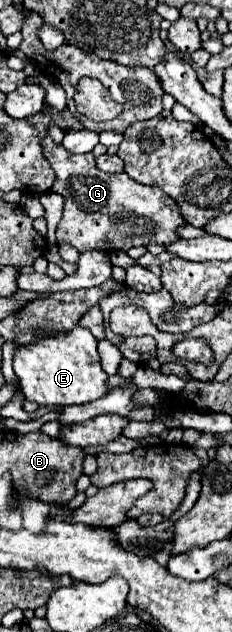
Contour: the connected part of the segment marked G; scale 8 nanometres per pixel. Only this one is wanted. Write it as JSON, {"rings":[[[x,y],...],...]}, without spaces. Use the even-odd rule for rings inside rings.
{"rings":[[[45,136],[43,150],[55,170],[53,192],[65,198],[63,218],[57,230],[57,244],[75,246],[81,254],[87,250],[99,250],[113,254],[117,250],[127,252],[135,246],[149,244],[173,244],[179,240],[177,230],[187,226],[179,214],[177,202],[165,196],[161,188],[145,186],[135,182],[129,174],[109,174],[95,166],[95,156],[89,152],[87,158],[71,156],[63,146],[57,146],[51,136]]]}

